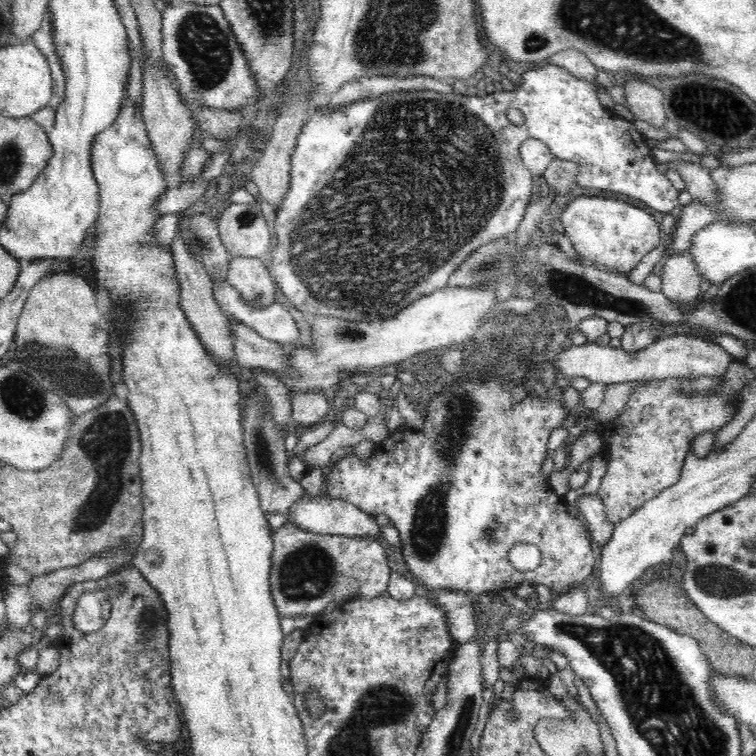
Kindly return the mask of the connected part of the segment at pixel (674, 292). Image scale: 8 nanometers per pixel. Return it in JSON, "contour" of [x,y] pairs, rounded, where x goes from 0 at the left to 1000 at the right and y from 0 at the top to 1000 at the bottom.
{"contour":[[[905,332],[898,337],[884,337],[870,358],[874,364],[874,386],[892,403],[918,399],[931,381],[931,364],[921,356],[918,337]]]}

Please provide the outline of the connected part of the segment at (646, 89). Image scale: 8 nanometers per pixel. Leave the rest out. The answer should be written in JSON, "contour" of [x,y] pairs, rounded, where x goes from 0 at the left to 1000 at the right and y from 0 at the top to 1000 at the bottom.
{"contour":[[[837,102],[823,115],[827,116],[831,144],[840,151],[841,157],[852,159],[868,169],[878,169],[882,153],[878,128],[872,116]]]}

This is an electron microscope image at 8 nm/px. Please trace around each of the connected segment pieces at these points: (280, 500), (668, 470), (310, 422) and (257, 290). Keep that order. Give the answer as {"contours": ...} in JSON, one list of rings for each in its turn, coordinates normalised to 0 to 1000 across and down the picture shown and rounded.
{"contours":[[[[333,516],[328,524],[320,526],[317,560],[323,567],[324,608],[327,608],[329,627],[343,655],[345,676],[352,684],[354,680],[377,683],[386,667],[392,667],[403,656],[403,647],[384,626],[381,597],[376,591],[381,573],[365,561],[360,550],[362,550],[362,537],[349,519]]],[[[933,497],[921,504],[844,504],[821,549],[811,560],[794,561],[799,570],[807,570],[808,586],[798,587],[796,602],[804,607],[804,622],[796,632],[796,642],[790,653],[799,664],[802,681],[810,692],[817,693],[831,685],[849,667],[857,665],[857,661],[868,659],[873,651],[894,640],[919,579],[934,570],[950,571],[976,548],[981,534],[979,525],[955,528],[948,522],[934,524],[935,519],[947,517],[959,503],[960,497]]],[[[423,519],[392,521],[386,528],[388,556],[398,567],[410,566],[421,560],[423,553],[433,552],[439,536],[439,526]]],[[[310,340],[303,347],[299,369],[317,385],[328,403],[353,406],[364,399],[362,369],[348,340]]]]}

